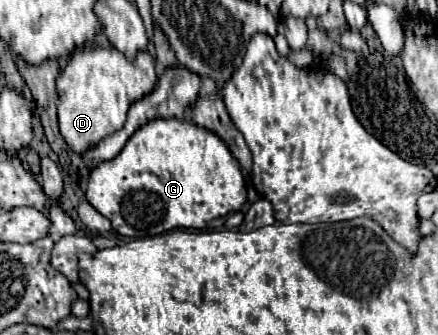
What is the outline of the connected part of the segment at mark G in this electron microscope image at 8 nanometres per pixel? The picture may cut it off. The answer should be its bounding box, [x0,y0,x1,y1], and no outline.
[85,119,247,239]

